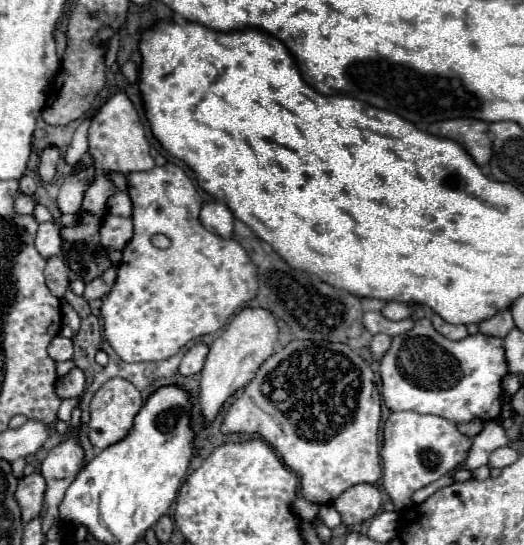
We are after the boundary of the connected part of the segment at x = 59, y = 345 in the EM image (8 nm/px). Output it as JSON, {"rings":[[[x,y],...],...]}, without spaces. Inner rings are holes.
{"rings":[[[56,335],[48,347],[48,355],[58,363],[58,361],[70,361],[72,355],[74,355],[74,349],[72,349],[72,341],[62,337],[62,335]]]}

